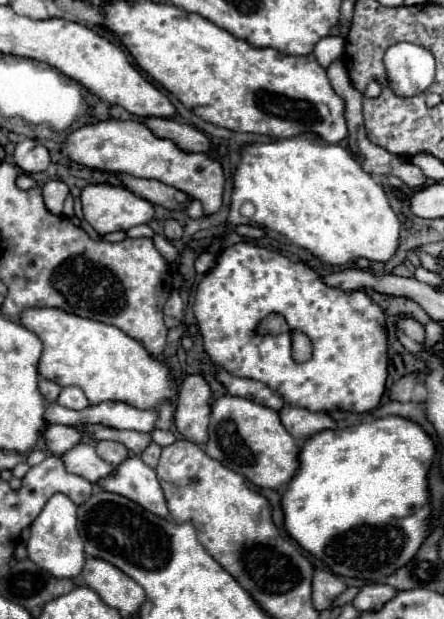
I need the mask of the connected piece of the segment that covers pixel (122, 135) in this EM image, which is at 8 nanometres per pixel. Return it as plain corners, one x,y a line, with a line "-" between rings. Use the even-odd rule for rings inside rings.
107,119
95,125
85,125
73,131
63,147
63,153
91,169
127,173
133,177
157,179
167,185
173,185
193,199
203,203
205,215
219,211
225,189
225,171
223,165
205,153
185,153
175,141
157,137
145,123
139,121
119,121

